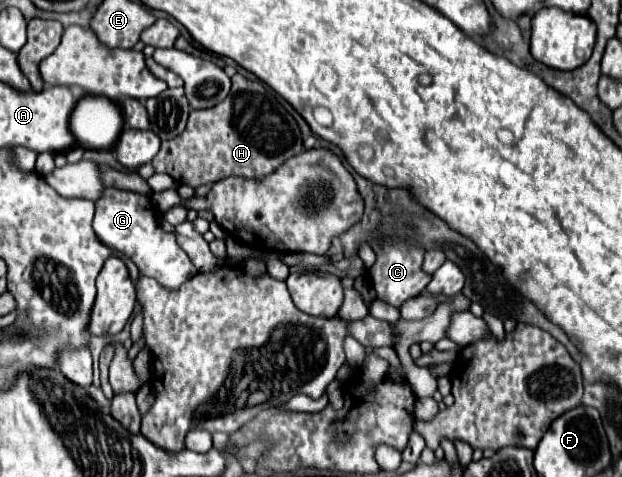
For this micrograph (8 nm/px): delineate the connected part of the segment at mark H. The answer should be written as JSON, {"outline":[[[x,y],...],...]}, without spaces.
{"outline":[[[239,73],[231,81],[231,93],[225,101],[217,103],[217,107],[191,111],[185,131],[161,143],[161,151],[151,161],[155,173],[167,173],[175,183],[197,189],[231,175],[247,179],[267,177],[287,159],[303,151],[299,125],[279,103],[271,87]]]}

